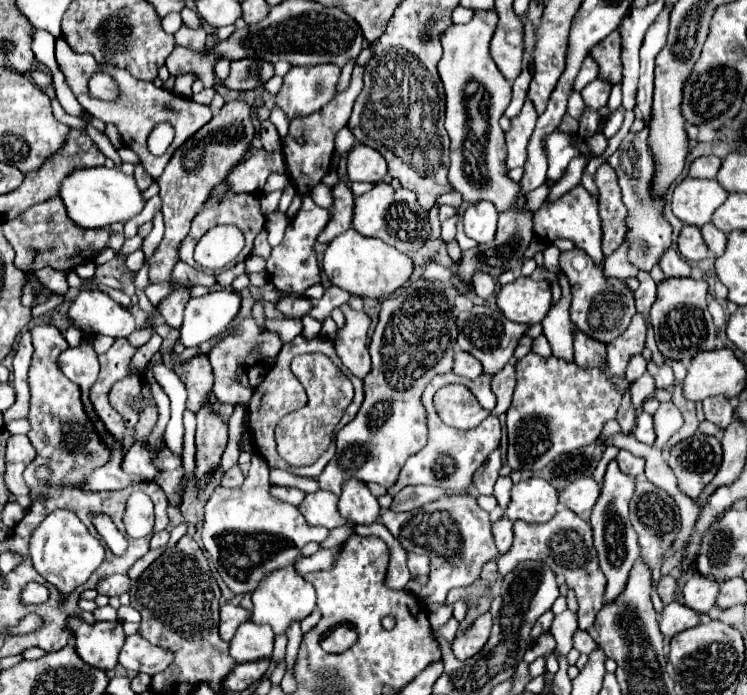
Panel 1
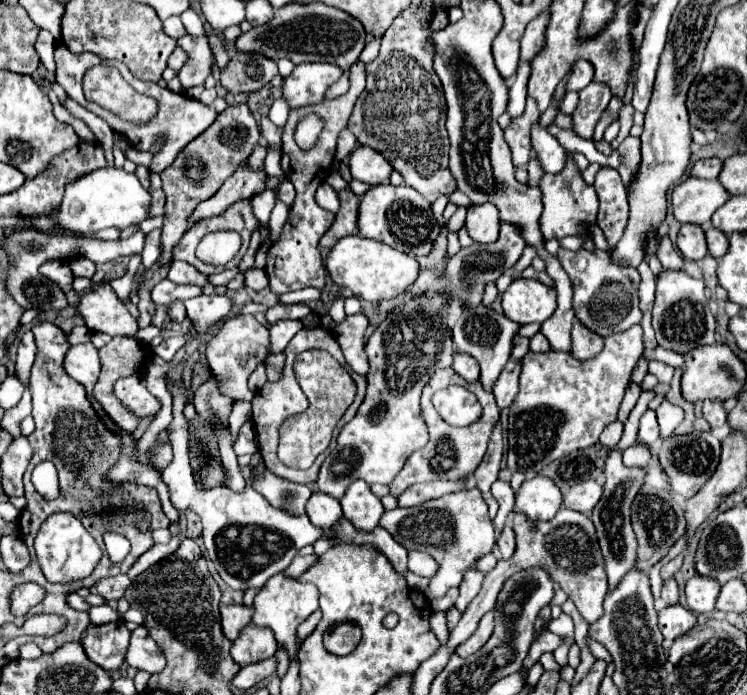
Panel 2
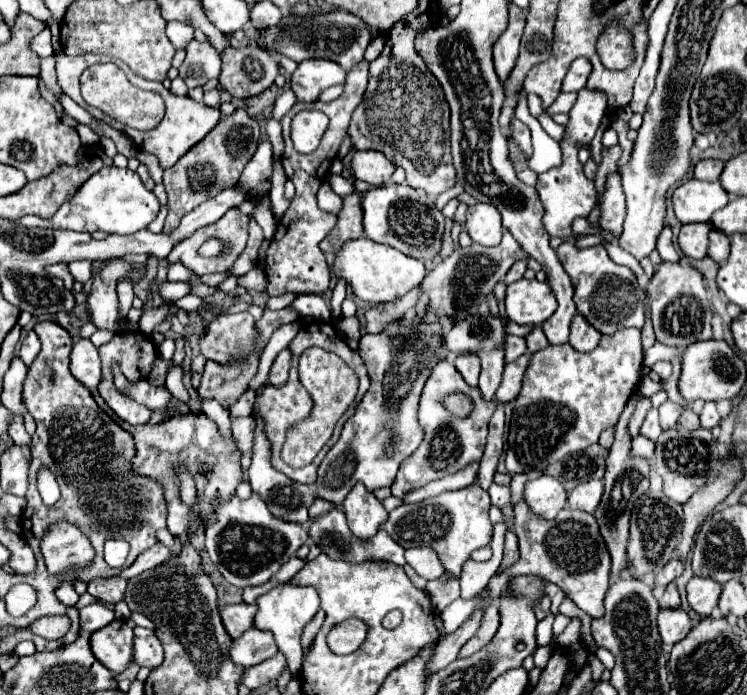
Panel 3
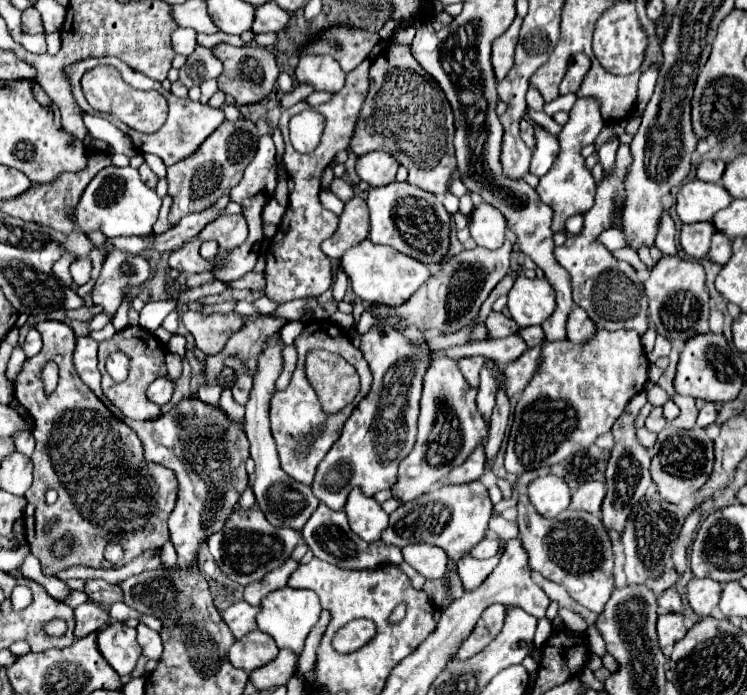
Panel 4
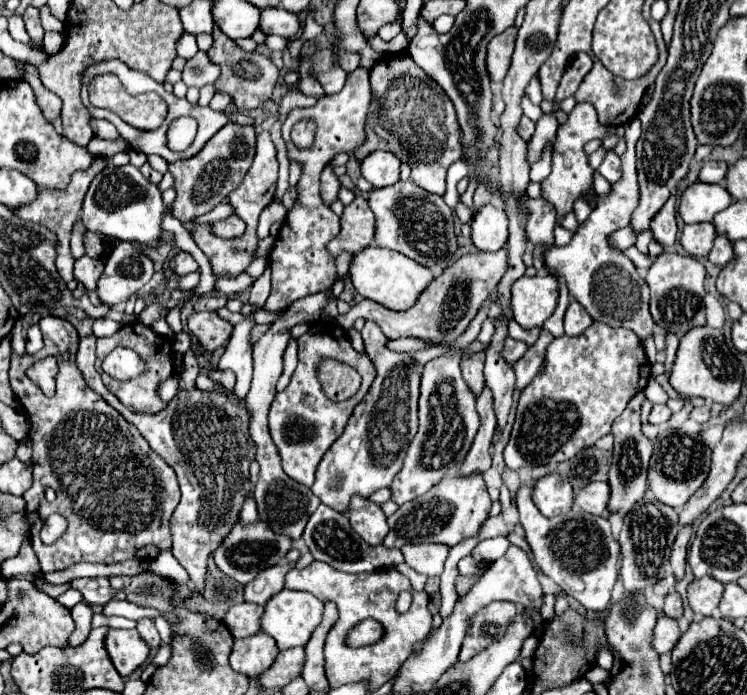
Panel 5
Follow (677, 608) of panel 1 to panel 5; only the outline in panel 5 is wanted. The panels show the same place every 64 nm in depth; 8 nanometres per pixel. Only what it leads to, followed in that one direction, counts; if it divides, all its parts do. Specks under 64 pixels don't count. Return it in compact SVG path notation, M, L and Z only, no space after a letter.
M660 616L654 628L654 648L658 654L664 654L674 648L674 644L680 640L682 630L678 626L678 620L672 620L668 616Z

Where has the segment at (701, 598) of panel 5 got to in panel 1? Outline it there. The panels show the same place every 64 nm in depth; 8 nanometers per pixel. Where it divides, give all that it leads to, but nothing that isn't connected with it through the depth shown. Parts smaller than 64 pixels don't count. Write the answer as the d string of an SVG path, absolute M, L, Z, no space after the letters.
M698 572L684 586L686 606L690 606L702 614L706 614L714 606L716 596L718 596L718 582L710 580L706 576L700 576Z

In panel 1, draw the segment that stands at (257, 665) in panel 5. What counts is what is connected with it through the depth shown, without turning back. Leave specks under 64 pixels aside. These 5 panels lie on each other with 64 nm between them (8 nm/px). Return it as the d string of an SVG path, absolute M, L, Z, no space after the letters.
M252 620L240 624L234 638L230 640L230 656L238 662L256 662L270 658L274 648L274 632L268 626L254 624Z

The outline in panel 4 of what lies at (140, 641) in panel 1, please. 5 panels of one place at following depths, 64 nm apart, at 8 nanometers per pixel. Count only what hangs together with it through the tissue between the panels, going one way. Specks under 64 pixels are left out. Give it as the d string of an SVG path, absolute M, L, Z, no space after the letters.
M138 624L136 632L138 632L136 640L138 640L140 648L142 648L142 656L148 658L148 660L160 660L162 658L162 640L160 640L158 632L150 630L144 624Z

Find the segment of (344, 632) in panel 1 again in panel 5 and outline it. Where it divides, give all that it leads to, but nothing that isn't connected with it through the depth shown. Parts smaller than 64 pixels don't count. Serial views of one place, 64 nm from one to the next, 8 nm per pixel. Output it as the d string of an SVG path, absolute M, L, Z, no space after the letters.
M364 620L364 622L358 622L352 630L348 630L346 646L356 648L356 646L374 644L376 638L380 636L382 636L382 626L376 620Z

